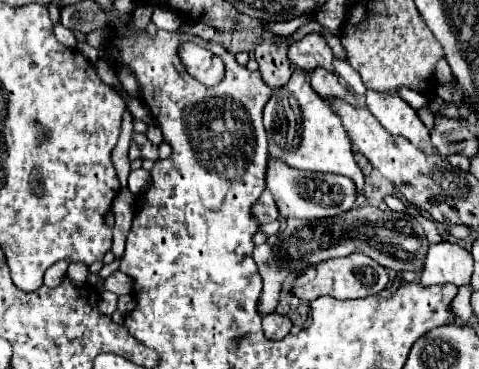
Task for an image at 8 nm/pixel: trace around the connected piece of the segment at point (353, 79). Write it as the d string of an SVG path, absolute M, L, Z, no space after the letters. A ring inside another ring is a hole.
M341 58L333 59L334 72L341 77L348 85L350 90L357 96L364 97L367 91L360 75L350 63Z

